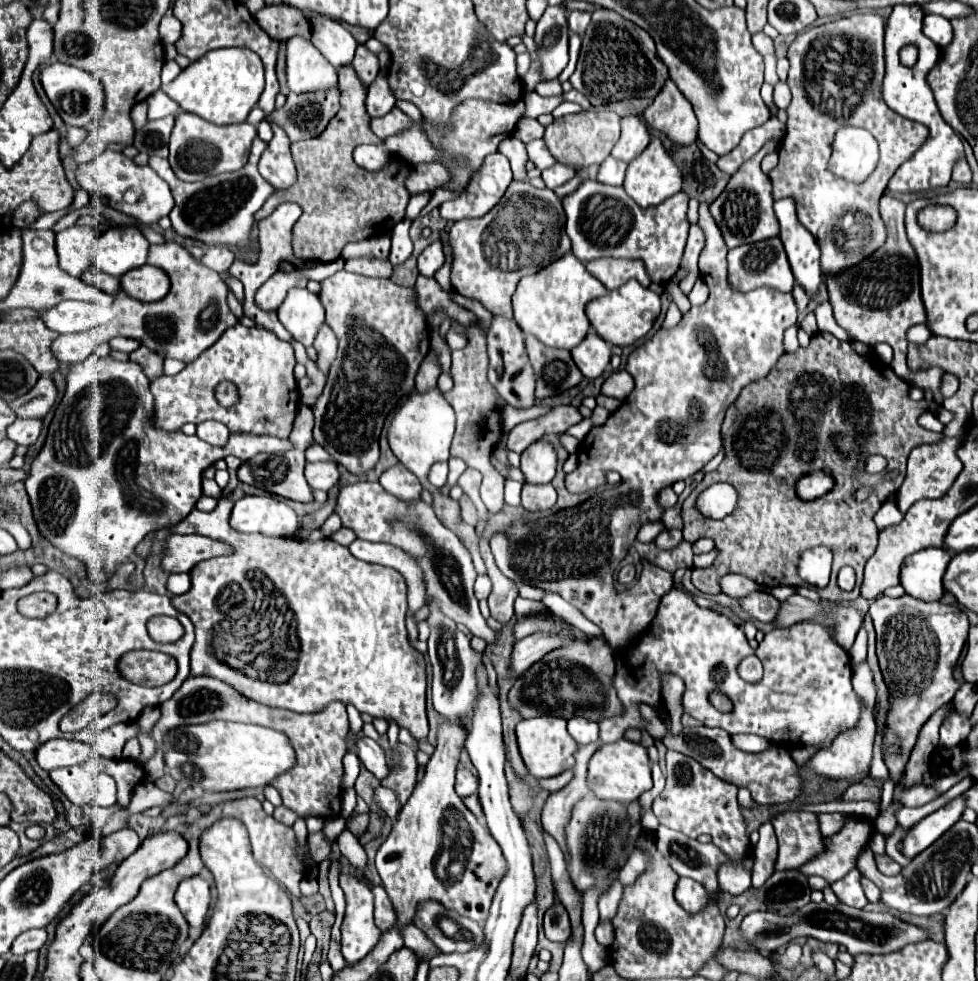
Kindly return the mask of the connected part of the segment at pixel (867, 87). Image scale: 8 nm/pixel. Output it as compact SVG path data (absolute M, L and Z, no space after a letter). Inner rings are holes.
M851 15L799 33L787 53L787 59L791 61L787 81L793 93L793 99L785 109L787 139L783 139L779 147L779 165L771 169L767 177L773 185L771 193L775 201L783 197L795 199L799 221L813 233L821 247L823 275L835 275L837 271L859 263L859 259L869 257L877 247L881 247L881 243L885 243L879 199L897 167L905 163L929 135L925 125L903 119L881 99L885 75L883 31L885 19L881 15ZM845 35L853 39L853 51L851 45L847 51ZM829 87L837 89L831 91ZM841 125L865 127L879 143L879 165L863 183L837 179L829 171L827 163L833 151L833 135Z

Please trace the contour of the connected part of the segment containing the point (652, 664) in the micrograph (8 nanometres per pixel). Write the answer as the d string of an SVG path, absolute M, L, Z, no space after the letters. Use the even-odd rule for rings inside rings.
M672 588L661 599L659 611L653 619L653 629L647 637L643 637L639 643L631 643L619 651L615 651L617 659L617 673L615 673L615 691L619 701L625 707L625 715L617 719L603 719L599 721L601 727L601 741L613 743L623 737L625 729L637 727L643 729L643 721L639 717L639 703L651 703L657 711L657 671L671 671L679 675L687 689L683 695L683 707L685 711L701 721L707 727L719 727L725 729L729 735L737 733L751 733L751 735L763 735L767 739L773 739L773 743L783 747L795 747L795 745L821 745L829 747L833 739L851 729L859 719L859 699L851 687L851 667L849 667L849 655L837 645L835 631L829 625L823 625L819 621L801 621L787 629L775 629L765 635L765 639L755 649L755 655L763 663L764 675L759 683L745 683L739 673L737 665L743 657L753 655L753 649L749 647L745 633L725 615L699 607L693 601L690 594L685 591ZM713 691L721 691L729 701L733 703L733 711L721 713L715 709L709 701L709 695Z

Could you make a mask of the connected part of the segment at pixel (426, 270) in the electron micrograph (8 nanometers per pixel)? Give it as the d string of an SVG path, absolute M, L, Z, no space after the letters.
M433 241L417 259L417 269L425 277L433 277L433 273L443 265L443 247L441 241Z

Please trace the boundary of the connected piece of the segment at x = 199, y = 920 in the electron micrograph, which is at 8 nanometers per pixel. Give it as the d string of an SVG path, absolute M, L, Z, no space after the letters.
M199 875L183 879L175 891L175 905L187 919L191 927L201 927L205 923L211 901L211 887Z

